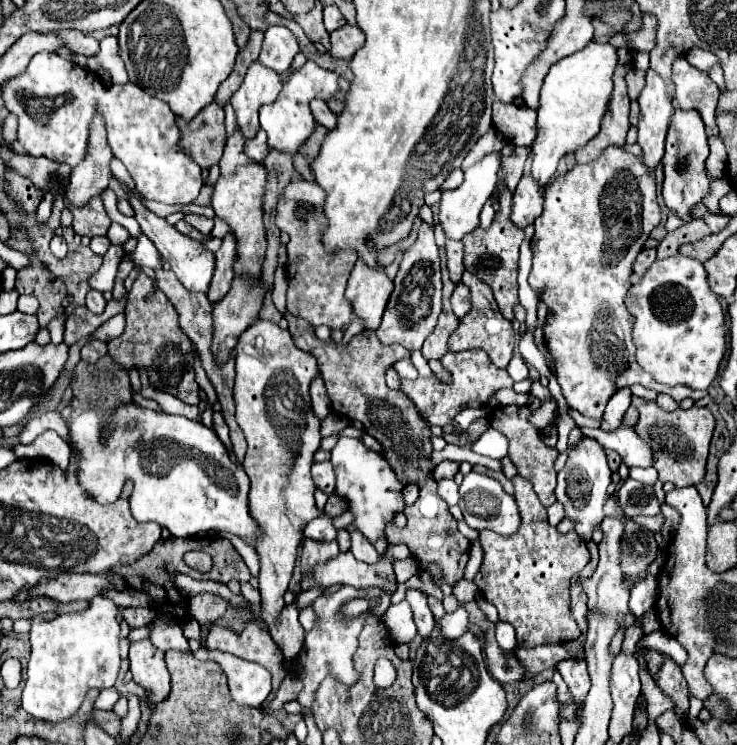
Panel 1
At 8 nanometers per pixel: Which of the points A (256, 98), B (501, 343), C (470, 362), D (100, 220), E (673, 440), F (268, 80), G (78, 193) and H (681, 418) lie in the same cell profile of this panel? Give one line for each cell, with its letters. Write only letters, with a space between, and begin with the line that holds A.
A F
B
C
D
E H
G

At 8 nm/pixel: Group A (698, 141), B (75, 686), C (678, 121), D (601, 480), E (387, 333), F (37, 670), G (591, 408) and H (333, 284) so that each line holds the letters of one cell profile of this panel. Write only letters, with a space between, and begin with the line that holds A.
A C
B F
D
E
G
H

